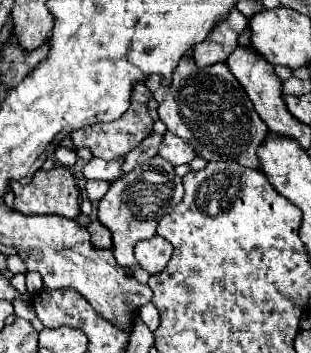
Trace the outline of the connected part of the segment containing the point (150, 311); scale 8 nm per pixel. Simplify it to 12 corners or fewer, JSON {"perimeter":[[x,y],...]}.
{"perimeter":[[153,304],[139,310],[151,332],[159,328],[159,312]]}

